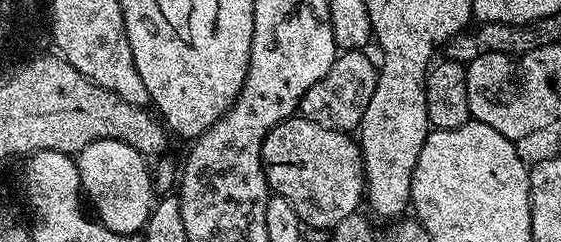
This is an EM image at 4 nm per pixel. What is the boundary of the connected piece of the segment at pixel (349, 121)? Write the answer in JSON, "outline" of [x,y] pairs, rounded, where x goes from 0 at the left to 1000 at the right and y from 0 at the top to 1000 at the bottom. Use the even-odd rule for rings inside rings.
{"outline":[[[615,211],[599,236],[583,310],[563,335],[547,393],[540,393],[535,479],[585,533],[635,537],[647,492],[647,459],[654,459],[654,426],[661,426],[661,393],[668,393],[676,298],[667,240],[663,252],[654,223],[651,211]]]}

